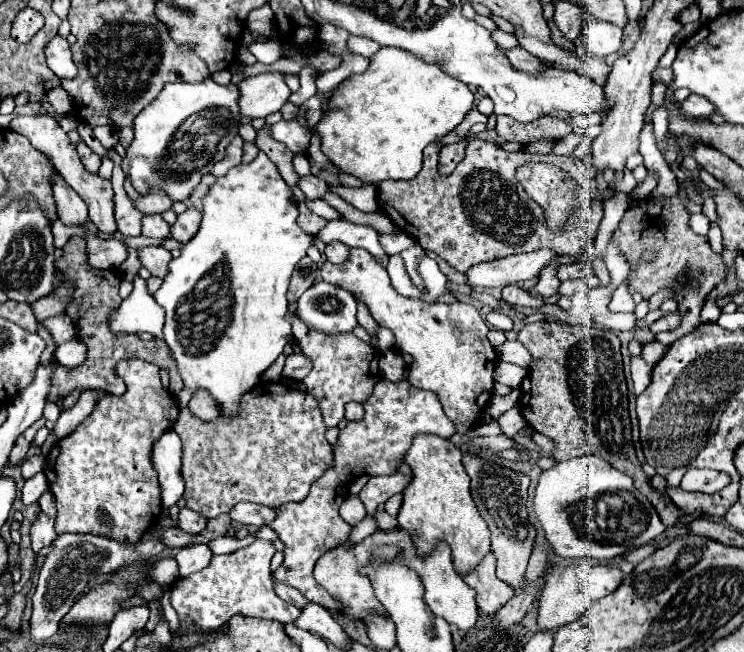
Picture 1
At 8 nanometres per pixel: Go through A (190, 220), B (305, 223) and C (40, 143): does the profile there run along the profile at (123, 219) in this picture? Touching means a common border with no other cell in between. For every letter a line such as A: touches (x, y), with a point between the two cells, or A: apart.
A: apart
B: apart
C: touches (113, 204)

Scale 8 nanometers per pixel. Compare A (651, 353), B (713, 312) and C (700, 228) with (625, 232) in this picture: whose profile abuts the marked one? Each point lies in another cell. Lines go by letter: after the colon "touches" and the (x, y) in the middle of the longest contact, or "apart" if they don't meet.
A: touches (661, 343)
B: touches (701, 310)
C: touches (693, 230)

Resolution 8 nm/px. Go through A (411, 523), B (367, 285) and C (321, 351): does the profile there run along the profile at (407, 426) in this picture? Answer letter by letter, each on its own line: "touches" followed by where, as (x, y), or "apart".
A: touches (425, 433)
B: touches (438, 400)
C: touches (373, 391)

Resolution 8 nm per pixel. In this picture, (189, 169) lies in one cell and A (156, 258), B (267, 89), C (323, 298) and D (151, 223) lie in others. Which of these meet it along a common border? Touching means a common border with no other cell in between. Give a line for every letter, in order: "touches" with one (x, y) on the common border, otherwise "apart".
A: apart
B: touches (236, 101)
C: apart
D: apart

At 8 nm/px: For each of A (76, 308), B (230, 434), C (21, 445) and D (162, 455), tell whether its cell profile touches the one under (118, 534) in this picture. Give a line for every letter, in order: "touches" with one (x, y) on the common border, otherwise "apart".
A: touches (123, 378)
B: touches (176, 417)
C: apart
D: touches (155, 470)

